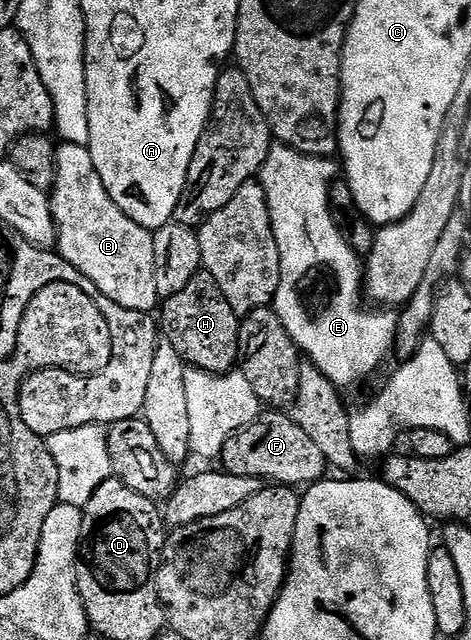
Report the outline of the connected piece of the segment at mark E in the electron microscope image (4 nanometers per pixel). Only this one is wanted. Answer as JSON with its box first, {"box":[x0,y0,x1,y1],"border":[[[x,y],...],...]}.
{"box":[258,144,398,388],"border":[[[279,144],[273,145],[272,151],[266,156],[264,167],[260,170],[258,181],[260,186],[266,192],[266,200],[268,201],[268,211],[270,212],[270,220],[272,221],[272,231],[274,232],[274,240],[278,244],[278,256],[280,257],[280,279],[278,280],[278,292],[276,293],[276,301],[274,309],[278,316],[278,320],[285,326],[286,332],[292,338],[299,353],[303,355],[307,361],[317,366],[318,371],[326,376],[337,388],[344,386],[352,386],[355,382],[360,382],[363,378],[368,378],[380,366],[380,361],[387,356],[388,350],[393,349],[396,341],[396,331],[398,329],[398,318],[391,309],[388,308],[372,308],[376,310],[363,310],[360,307],[360,294],[362,298],[362,258],[361,255],[354,253],[350,248],[350,244],[346,244],[346,240],[342,240],[342,232],[338,232],[338,228],[332,219],[330,212],[330,195],[328,189],[332,186],[332,177],[338,174],[338,166],[332,158],[315,158],[313,154],[303,154],[297,150],[291,150],[289,146]]]}

